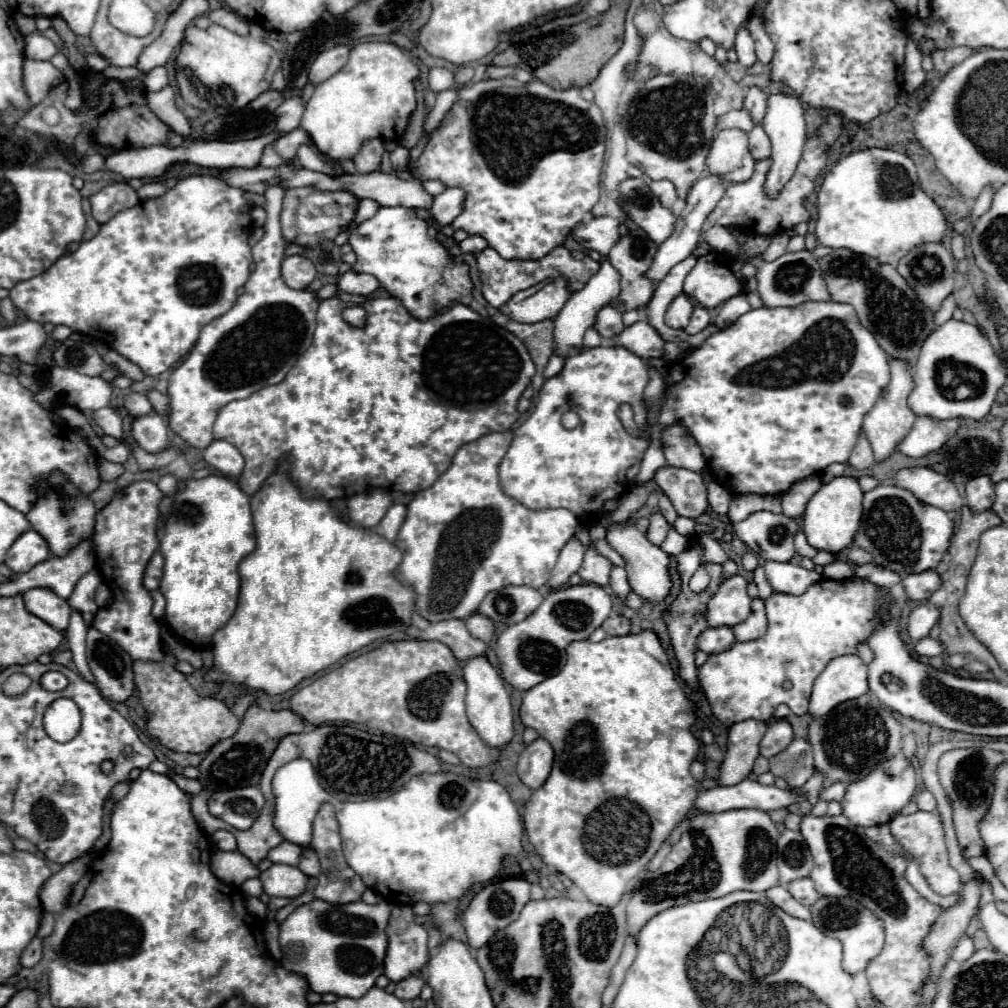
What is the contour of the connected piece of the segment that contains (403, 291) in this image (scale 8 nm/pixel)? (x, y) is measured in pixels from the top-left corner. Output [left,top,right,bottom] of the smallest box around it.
[348,208,474,320]

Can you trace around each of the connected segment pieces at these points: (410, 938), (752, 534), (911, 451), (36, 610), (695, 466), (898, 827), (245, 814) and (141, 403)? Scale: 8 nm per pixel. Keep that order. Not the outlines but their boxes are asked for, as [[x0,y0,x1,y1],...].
[[384,904,430,982],[732,512,798,562],[898,416,960,458],[22,588,72,630],[664,426,706,472],[890,812,962,896],[208,786,266,830],[124,394,154,416]]

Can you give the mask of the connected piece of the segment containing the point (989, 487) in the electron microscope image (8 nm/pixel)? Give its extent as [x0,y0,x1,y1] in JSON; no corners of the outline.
[966,476,994,514]

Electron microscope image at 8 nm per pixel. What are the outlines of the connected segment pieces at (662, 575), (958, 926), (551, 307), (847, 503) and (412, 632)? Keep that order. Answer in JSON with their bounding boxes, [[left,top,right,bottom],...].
[[606,520,670,600],[918,882,980,1006],[500,278,572,322],[802,476,862,554],[406,612,486,660]]

